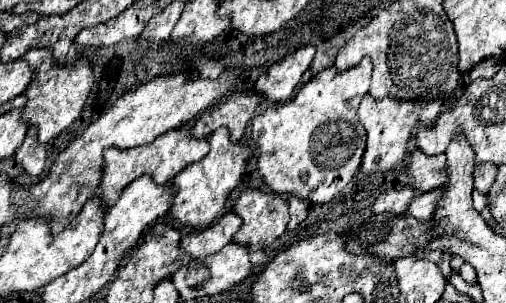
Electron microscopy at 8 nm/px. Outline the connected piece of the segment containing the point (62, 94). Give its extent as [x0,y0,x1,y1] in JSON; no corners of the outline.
[22,48,94,144]

